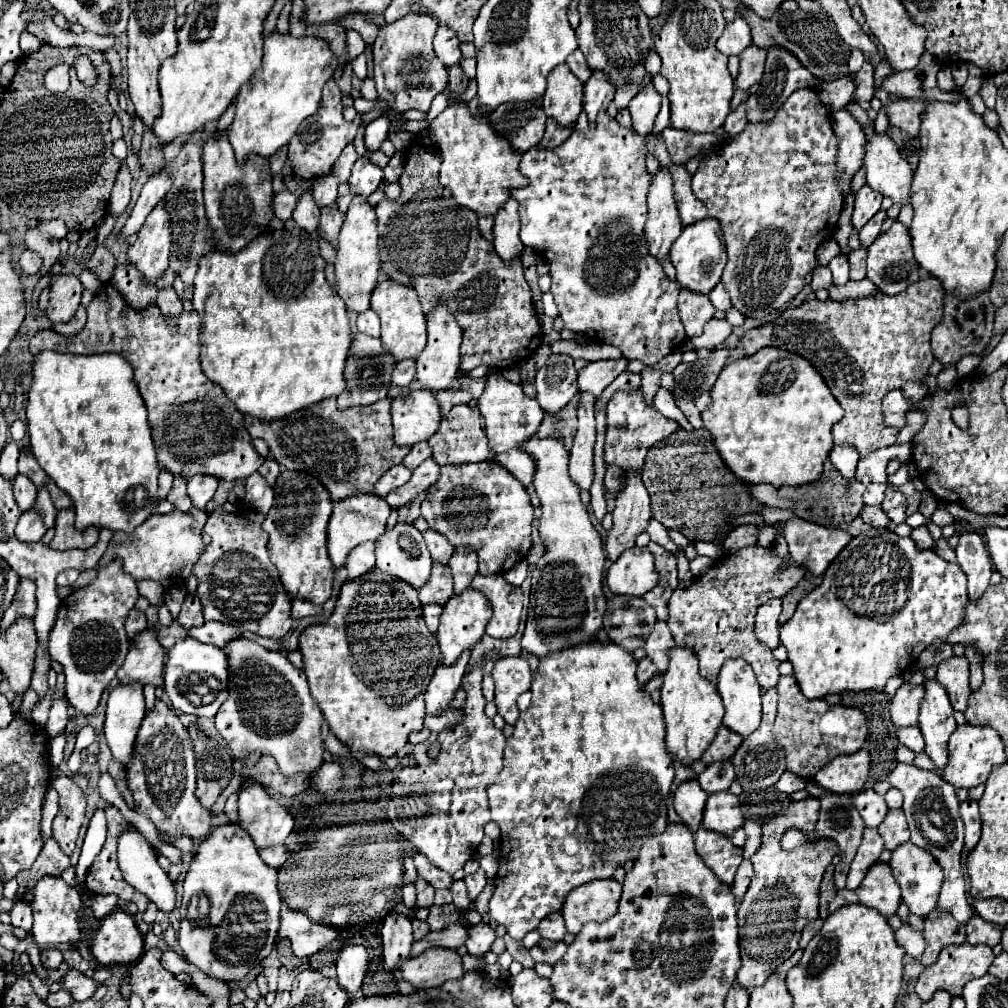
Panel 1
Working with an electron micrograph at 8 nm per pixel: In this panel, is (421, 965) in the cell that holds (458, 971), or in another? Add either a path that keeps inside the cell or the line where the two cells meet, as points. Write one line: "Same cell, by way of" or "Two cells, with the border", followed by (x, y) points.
Same cell, by way of (439, 970)

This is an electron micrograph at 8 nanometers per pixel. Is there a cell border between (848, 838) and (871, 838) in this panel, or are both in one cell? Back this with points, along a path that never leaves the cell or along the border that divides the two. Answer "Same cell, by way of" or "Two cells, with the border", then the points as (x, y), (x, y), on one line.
Two cells, with the border (846, 887), (850, 866), (852, 860), (855, 858), (858, 848), (860, 847), (865, 827)

